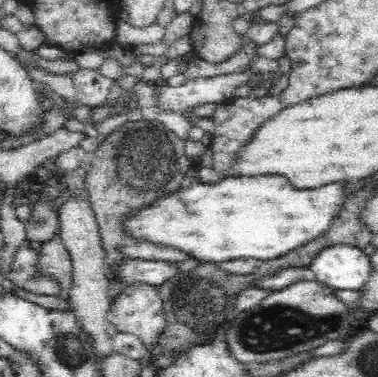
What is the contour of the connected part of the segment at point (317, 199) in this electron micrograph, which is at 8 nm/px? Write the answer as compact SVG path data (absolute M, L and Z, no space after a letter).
M192 174L183 185L186 188L178 188L172 194L160 196L154 202L133 209L120 216L118 225L124 229L127 243L140 244L140 242L152 242L156 246L164 248L176 248L200 263L222 264L230 260L262 260L270 261L281 258L284 254L310 243L316 236L320 236L324 230L328 230L330 223L344 200L344 184L325 184L318 188L296 190L280 175L264 175L253 177L228 177L217 183L208 184L197 180Z

